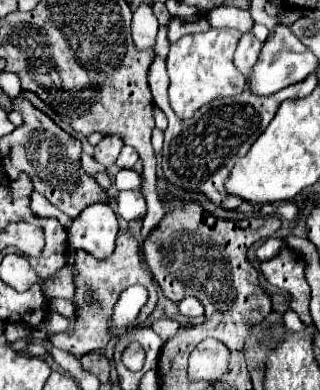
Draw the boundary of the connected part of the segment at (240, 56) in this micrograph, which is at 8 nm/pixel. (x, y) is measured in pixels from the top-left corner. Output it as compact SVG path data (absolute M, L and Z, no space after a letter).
M246 31L240 37L240 43L238 43L238 49L236 49L236 55L234 55L234 63L244 73L244 77L248 77L252 65L256 63L260 47L262 47L262 43L254 37L254 31Z

